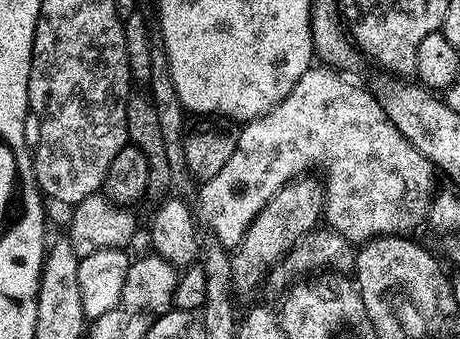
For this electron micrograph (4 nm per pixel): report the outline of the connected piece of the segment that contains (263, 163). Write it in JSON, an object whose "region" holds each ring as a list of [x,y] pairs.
{"region":[[[311,65],[304,73],[304,77],[300,77],[300,81],[296,81],[296,85],[292,89],[292,93],[288,93],[288,97],[284,97],[284,101],[280,101],[280,105],[276,105],[268,113],[264,113],[258,119],[249,120],[239,130],[238,144],[232,153],[232,157],[228,157],[228,165],[224,165],[224,169],[220,169],[220,173],[216,177],[205,180],[201,184],[202,187],[198,191],[198,207],[196,203],[196,215],[200,220],[201,226],[206,227],[215,235],[217,242],[227,249],[234,249],[241,244],[243,237],[246,236],[246,230],[252,225],[255,217],[270,201],[276,192],[285,185],[285,183],[293,183],[295,180],[303,178],[313,167],[334,167],[334,176],[327,183],[324,183],[324,219],[328,227],[343,235],[354,245],[369,243],[371,239],[379,238],[383,235],[400,235],[409,236],[410,231],[417,229],[421,223],[427,222],[430,213],[430,200],[435,194],[434,174],[436,168],[433,163],[425,158],[413,145],[406,140],[404,133],[400,133],[400,129],[396,129],[396,125],[392,125],[392,121],[388,121],[388,117],[384,113],[384,109],[378,104],[378,98],[375,97],[373,90],[357,87],[354,83],[349,83],[345,74],[339,73],[335,68],[325,65]]]}

